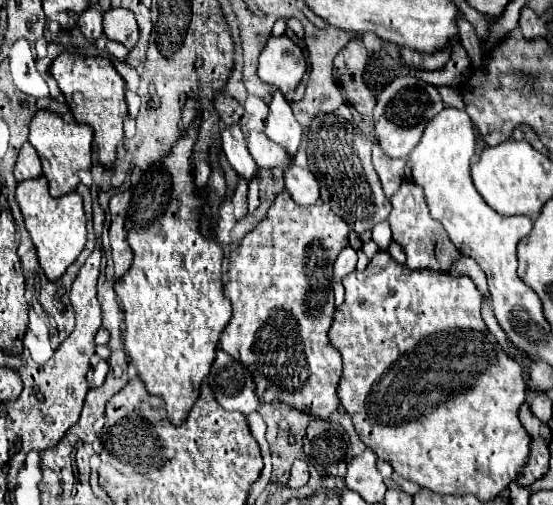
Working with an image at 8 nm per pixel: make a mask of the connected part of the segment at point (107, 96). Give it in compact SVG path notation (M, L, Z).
M61 53L53 65L51 75L57 79L59 89L65 95L65 101L77 123L87 123L95 131L93 139L93 157L97 163L111 169L117 161L117 147L123 141L123 123L127 115L125 101L125 81L113 67L107 57L81 57L71 53Z

